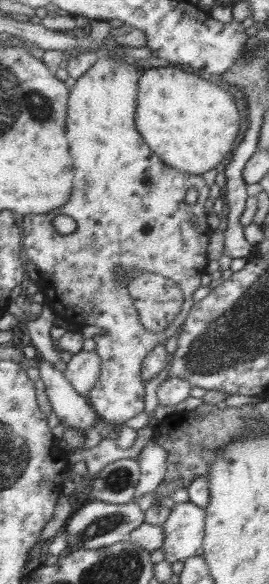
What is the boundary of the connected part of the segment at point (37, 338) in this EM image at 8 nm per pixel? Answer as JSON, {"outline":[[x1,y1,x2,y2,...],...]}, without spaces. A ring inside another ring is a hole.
{"outline":[[44,303,39,317,35,319,28,318,25,322,32,345,42,358,46,358,53,364,62,361,60,358,61,349,58,349,58,343,50,335,52,321,56,319,56,316,55,311,52,311,52,308]]}

